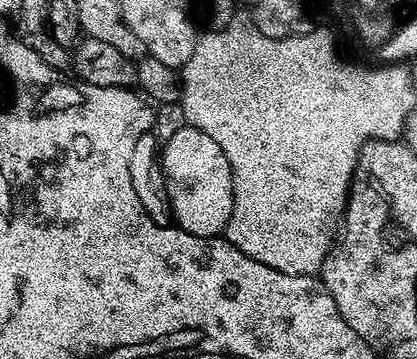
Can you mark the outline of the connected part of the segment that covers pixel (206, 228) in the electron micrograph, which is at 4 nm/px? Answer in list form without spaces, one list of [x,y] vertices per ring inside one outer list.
[[[187,125],[165,140],[163,147],[162,169],[173,222],[195,236],[223,234],[233,213],[233,175],[225,153],[206,133]]]

